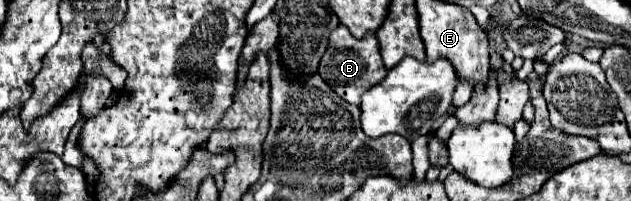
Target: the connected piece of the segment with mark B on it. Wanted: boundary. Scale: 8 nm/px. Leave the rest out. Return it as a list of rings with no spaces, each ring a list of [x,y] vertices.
[[[338,25],[336,31],[332,31],[330,35],[330,45],[328,51],[324,53],[324,59],[320,61],[318,73],[342,99],[346,99],[352,105],[360,105],[362,93],[382,83],[388,71],[380,59],[378,39],[374,33],[368,33],[364,39],[356,39],[344,25]]]

